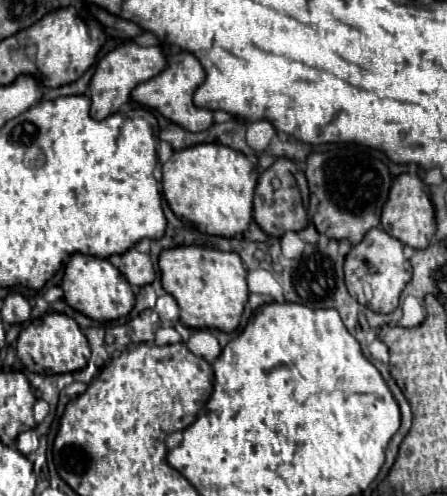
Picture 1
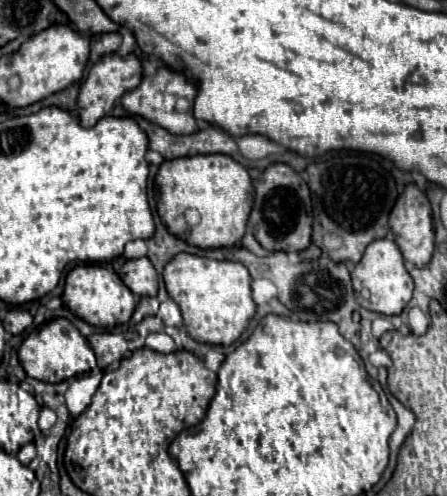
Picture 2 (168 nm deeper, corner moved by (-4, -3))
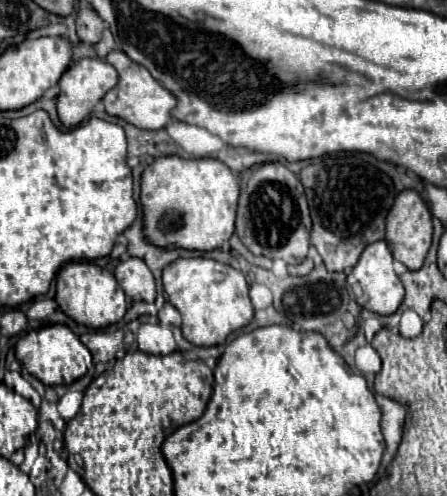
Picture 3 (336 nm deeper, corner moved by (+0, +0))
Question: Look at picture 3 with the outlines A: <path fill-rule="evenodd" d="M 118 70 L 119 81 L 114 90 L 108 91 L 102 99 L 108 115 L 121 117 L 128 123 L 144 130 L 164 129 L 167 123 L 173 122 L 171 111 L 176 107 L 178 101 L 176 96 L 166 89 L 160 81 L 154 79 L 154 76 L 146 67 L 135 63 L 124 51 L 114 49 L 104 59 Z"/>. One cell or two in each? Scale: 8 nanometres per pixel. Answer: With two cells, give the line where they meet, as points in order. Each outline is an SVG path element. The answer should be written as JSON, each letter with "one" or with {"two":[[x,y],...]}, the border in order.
{"A":"one"}

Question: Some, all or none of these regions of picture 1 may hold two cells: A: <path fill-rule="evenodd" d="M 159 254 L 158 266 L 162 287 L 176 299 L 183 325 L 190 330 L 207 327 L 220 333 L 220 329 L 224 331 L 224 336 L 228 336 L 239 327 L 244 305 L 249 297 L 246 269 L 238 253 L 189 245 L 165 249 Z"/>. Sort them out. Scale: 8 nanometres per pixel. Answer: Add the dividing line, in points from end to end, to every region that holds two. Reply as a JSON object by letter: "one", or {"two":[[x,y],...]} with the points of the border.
{"A":"one"}

